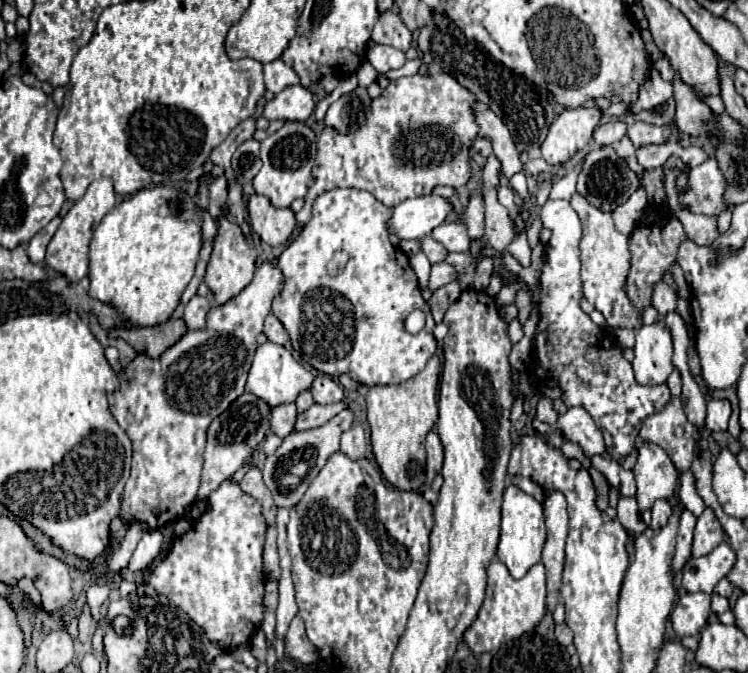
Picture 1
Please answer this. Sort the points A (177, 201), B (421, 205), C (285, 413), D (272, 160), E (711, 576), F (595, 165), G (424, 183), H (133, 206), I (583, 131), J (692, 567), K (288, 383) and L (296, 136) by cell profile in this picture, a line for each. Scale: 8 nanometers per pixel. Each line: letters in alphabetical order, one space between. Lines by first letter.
A H
B
C
D L
E J
F
G
I
K

